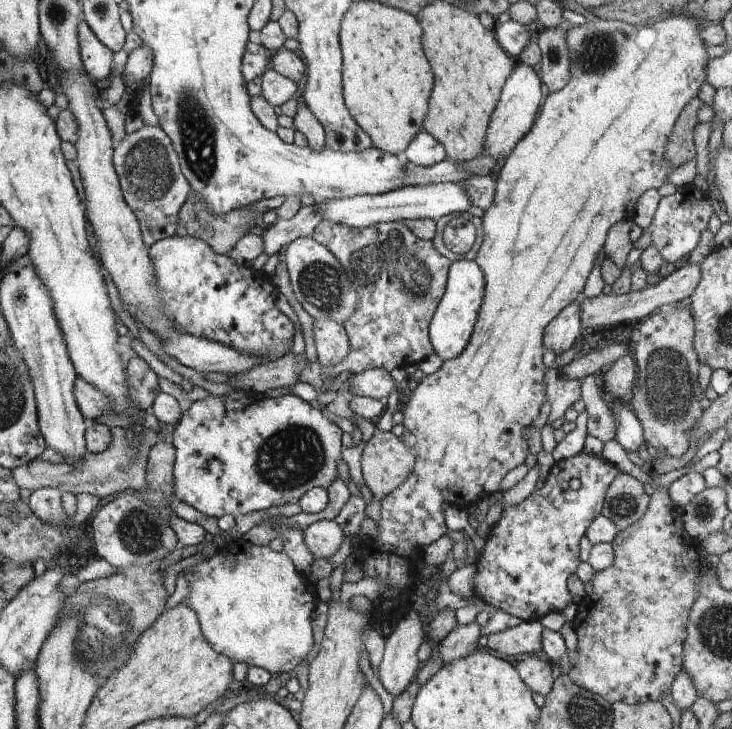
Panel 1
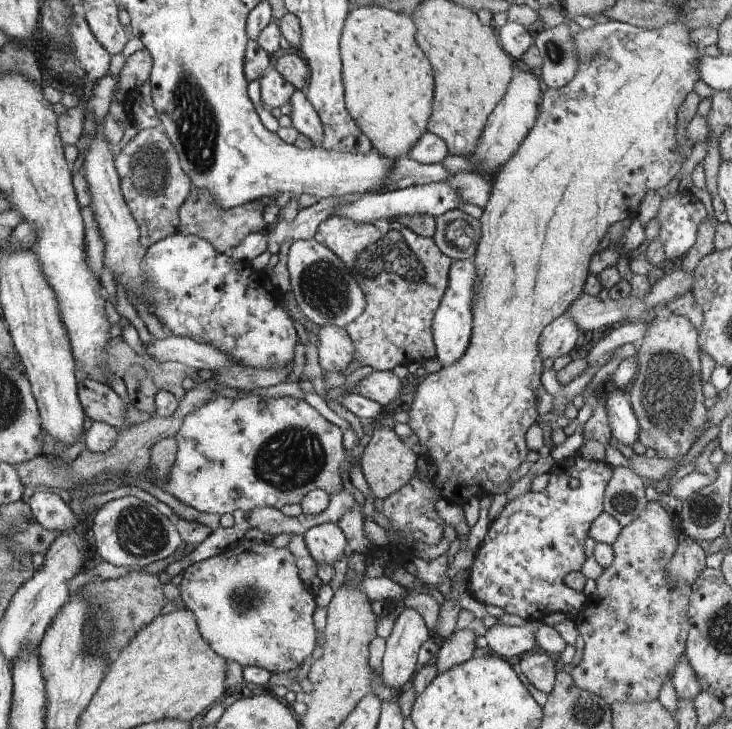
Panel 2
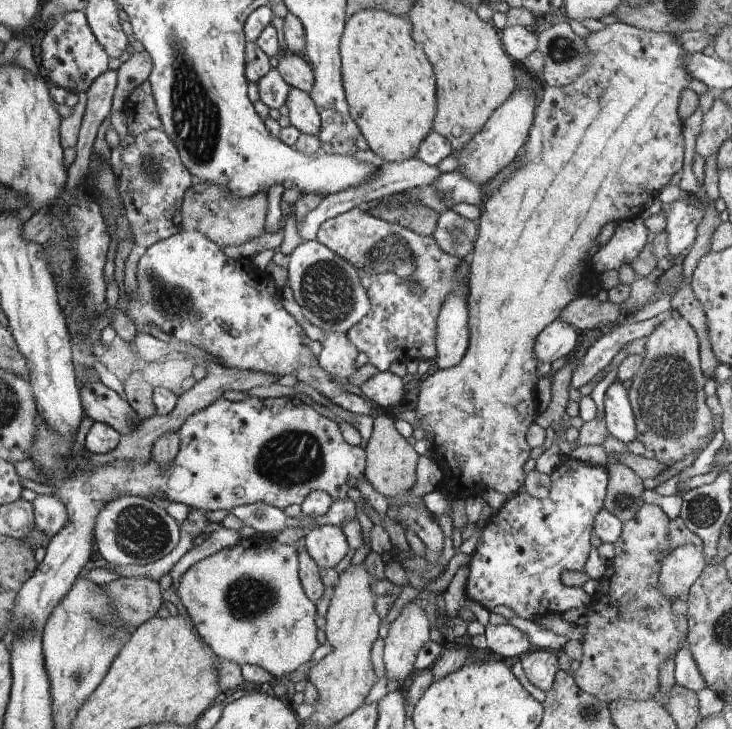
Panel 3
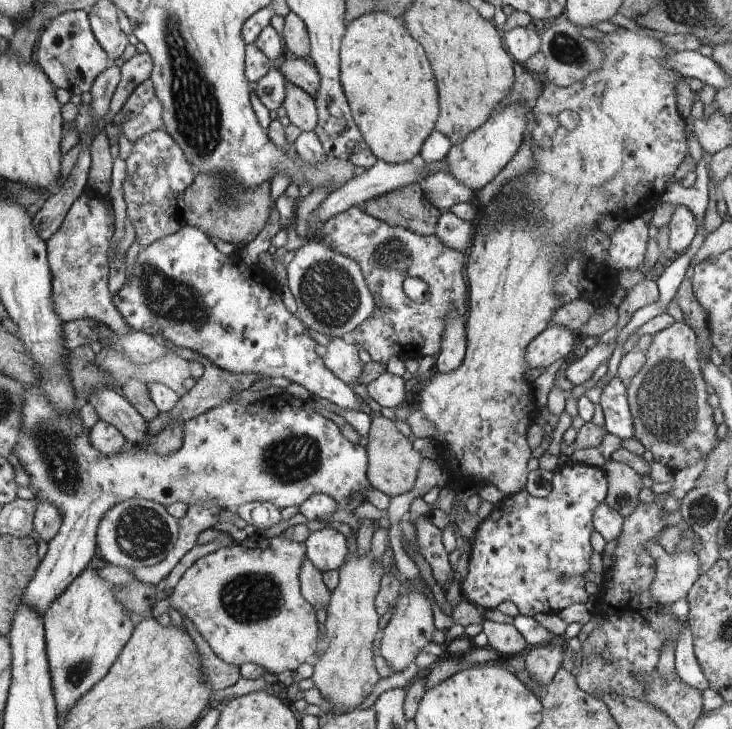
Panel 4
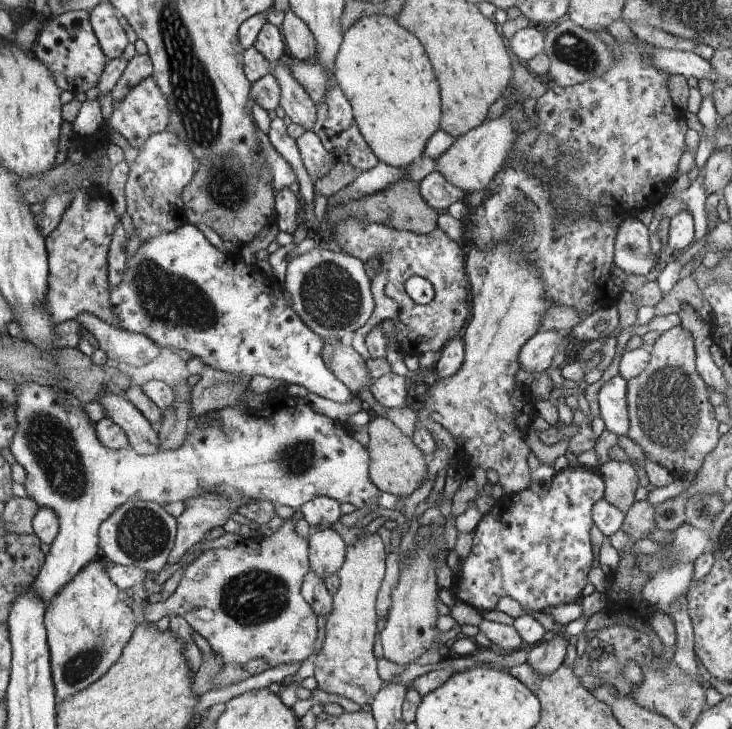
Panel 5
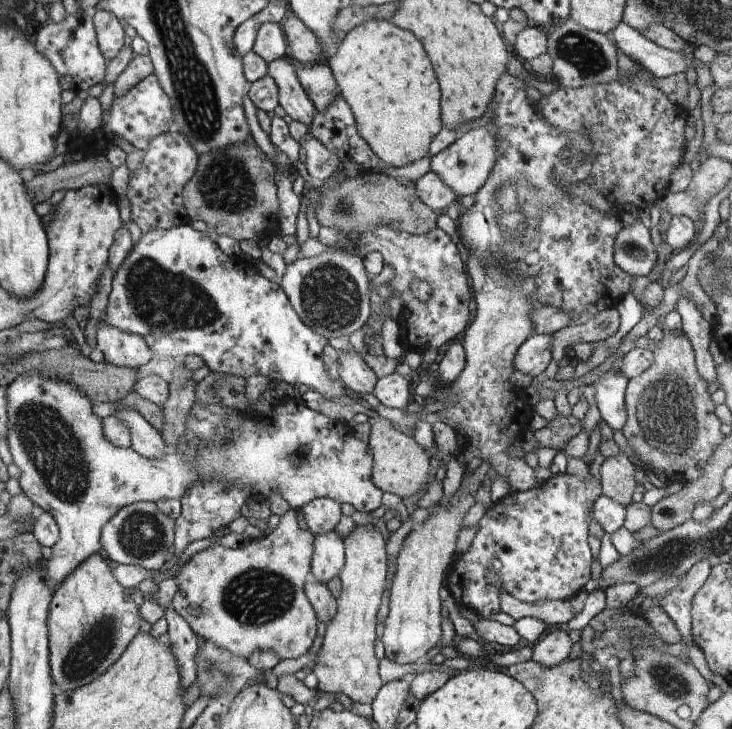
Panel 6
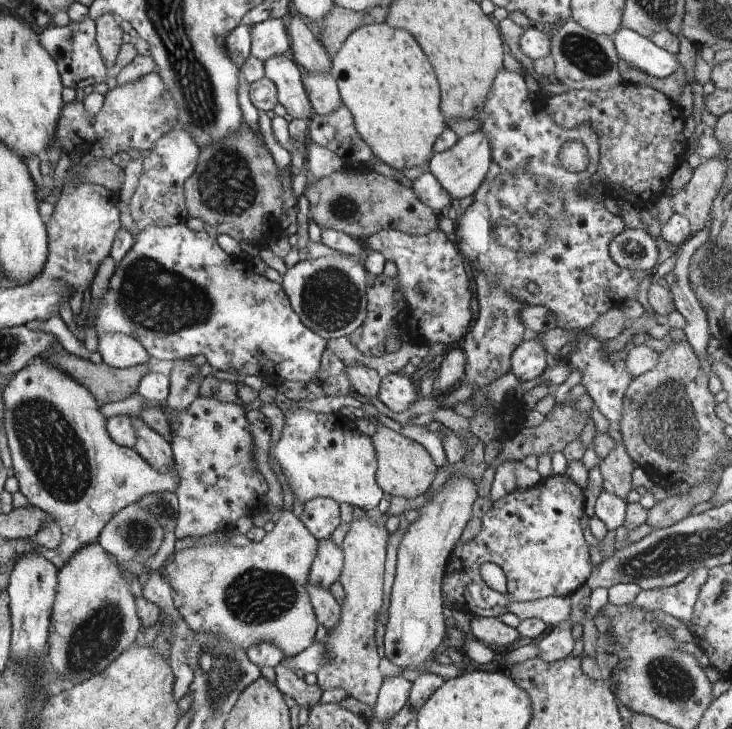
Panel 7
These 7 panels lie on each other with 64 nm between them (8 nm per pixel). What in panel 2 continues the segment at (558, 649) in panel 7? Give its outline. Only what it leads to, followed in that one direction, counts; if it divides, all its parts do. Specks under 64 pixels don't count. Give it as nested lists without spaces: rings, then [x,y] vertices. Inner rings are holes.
[[[534,652],[519,660],[520,670],[534,687],[548,694],[555,685],[554,666],[556,666],[557,659],[558,657],[545,652]]]

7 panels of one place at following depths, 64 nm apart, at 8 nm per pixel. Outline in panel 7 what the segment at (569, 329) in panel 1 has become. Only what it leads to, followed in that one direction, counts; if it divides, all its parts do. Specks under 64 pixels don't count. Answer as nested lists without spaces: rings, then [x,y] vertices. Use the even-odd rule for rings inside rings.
[[[540,338],[524,341],[512,356],[513,378],[530,381],[547,369],[547,351]]]

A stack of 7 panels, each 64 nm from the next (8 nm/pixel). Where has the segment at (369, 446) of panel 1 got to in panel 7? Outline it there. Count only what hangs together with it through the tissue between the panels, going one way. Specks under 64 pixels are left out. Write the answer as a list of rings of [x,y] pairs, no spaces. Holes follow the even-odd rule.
[[[377,422],[376,429],[376,434],[371,438],[378,456],[375,479],[379,482],[383,492],[405,499],[415,499],[426,494],[436,476],[436,464],[432,456],[426,452],[426,448]]]

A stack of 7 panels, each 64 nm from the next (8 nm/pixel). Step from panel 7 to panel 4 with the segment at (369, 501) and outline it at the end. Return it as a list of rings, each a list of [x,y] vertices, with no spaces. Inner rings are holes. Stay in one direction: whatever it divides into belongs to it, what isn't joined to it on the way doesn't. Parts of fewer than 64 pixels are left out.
[[[35,385],[28,386],[27,395],[23,396],[23,410],[22,410],[22,428],[19,432],[19,439],[15,444],[14,454],[20,461],[23,470],[27,473],[30,479],[30,490],[34,493],[36,500],[46,501],[50,504],[54,503],[61,512],[62,522],[59,531],[54,535],[52,540],[48,542],[48,551],[46,552],[42,562],[39,564],[38,570],[35,572],[35,576],[30,583],[27,584],[25,588],[25,593],[23,594],[22,602],[29,604],[34,607],[42,616],[50,608],[51,604],[63,594],[64,591],[74,582],[76,578],[84,571],[84,568],[90,564],[90,560],[94,558],[96,554],[96,547],[98,547],[98,526],[102,520],[104,520],[105,515],[111,510],[115,505],[120,504],[122,501],[128,500],[130,498],[134,499],[138,497],[139,499],[150,499],[151,501],[159,502],[161,505],[167,507],[174,502],[184,502],[187,505],[194,503],[205,503],[208,501],[214,501],[220,508],[228,509],[233,513],[237,512],[238,507],[242,507],[243,504],[252,501],[268,501],[277,506],[279,509],[286,508],[286,506],[302,506],[306,503],[312,495],[325,494],[333,498],[340,506],[346,506],[350,502],[354,502],[352,498],[356,494],[362,496],[362,501],[367,499],[367,491],[371,488],[371,482],[369,478],[366,478],[366,466],[370,466],[369,456],[366,456],[366,447],[356,446],[356,443],[346,440],[338,426],[322,414],[318,414],[314,408],[307,404],[306,401],[298,399],[298,403],[290,402],[290,400],[284,400],[280,402],[277,406],[260,406],[256,403],[254,405],[242,406],[234,400],[225,403],[223,406],[219,406],[201,414],[193,419],[188,419],[184,422],[184,434],[182,446],[172,454],[167,454],[165,457],[157,456],[154,453],[138,451],[135,453],[129,449],[122,449],[116,454],[104,454],[101,453],[91,441],[91,429],[85,427],[83,420],[80,418],[78,413],[59,413],[47,399],[45,392],[39,389]]]

